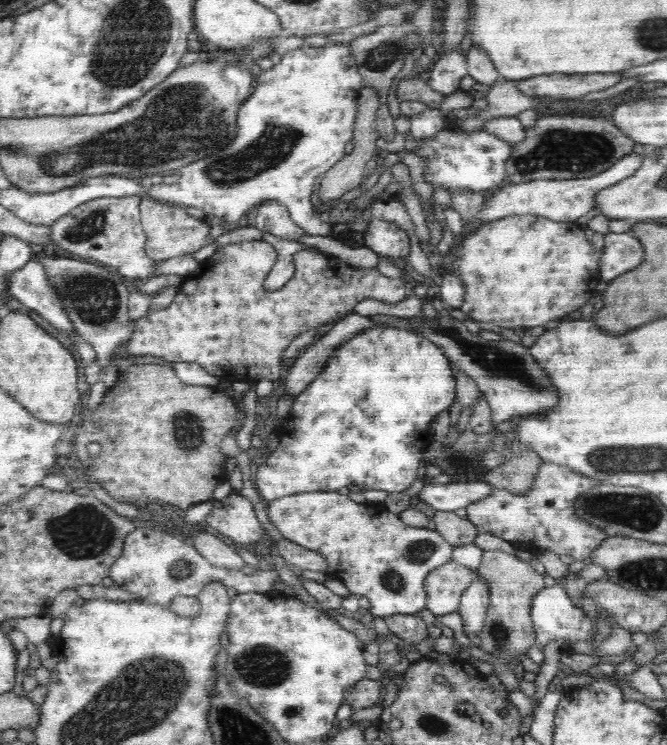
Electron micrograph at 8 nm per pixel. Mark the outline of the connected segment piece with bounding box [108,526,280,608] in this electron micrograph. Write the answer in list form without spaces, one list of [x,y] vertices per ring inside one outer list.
[[[137,526],[132,533],[128,534],[124,540],[124,550],[121,558],[110,568],[108,576],[113,580],[113,586],[122,588],[130,593],[138,595],[136,601],[148,602],[150,605],[160,605],[168,607],[172,599],[178,595],[187,597],[196,597],[199,592],[210,582],[226,582],[232,583],[238,594],[247,592],[268,593],[274,590],[274,583],[279,579],[276,570],[257,570],[254,574],[248,575],[241,570],[234,570],[233,574],[228,574],[228,570],[216,567],[210,562],[207,562],[192,546],[191,542],[184,542],[179,536],[164,533],[162,531],[154,531],[152,528],[146,526]]]

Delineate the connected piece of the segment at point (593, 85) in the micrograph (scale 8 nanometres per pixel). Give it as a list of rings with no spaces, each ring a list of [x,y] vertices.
[[[550,74],[518,80],[515,85],[522,94],[529,97],[576,98],[594,90],[604,90],[618,82],[618,74]]]

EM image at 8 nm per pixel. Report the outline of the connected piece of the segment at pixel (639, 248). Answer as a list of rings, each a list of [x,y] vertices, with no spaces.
[[[630,231],[604,234],[604,247],[599,258],[601,280],[611,281],[614,277],[632,270],[644,258],[644,245]]]

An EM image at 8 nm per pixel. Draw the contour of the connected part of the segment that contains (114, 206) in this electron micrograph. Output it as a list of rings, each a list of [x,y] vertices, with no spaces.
[[[138,195],[102,197],[80,204],[50,225],[52,243],[61,254],[112,266],[122,278],[147,279],[154,272],[154,261],[145,253],[147,236],[141,223],[141,199]]]

